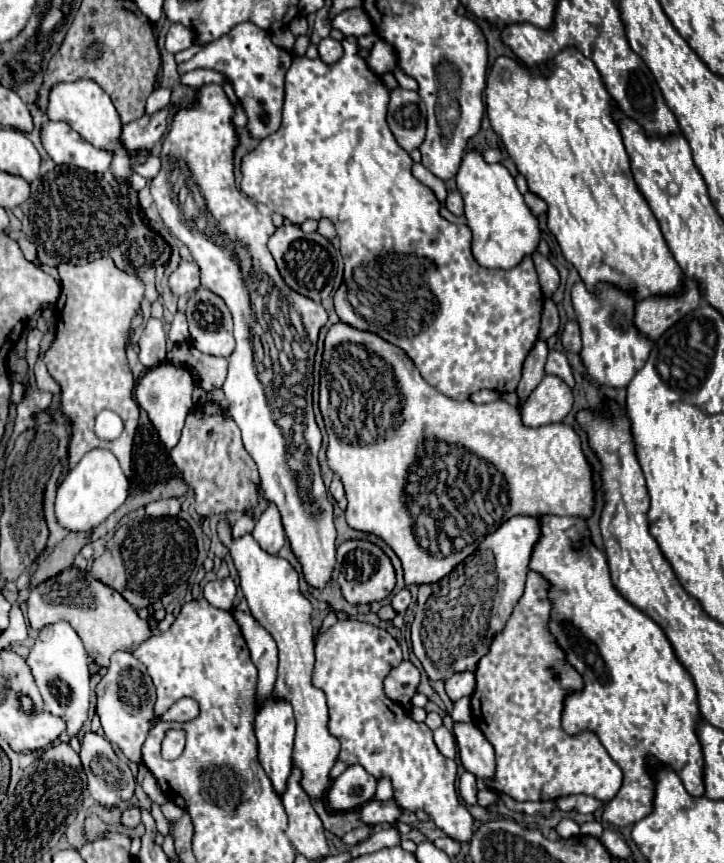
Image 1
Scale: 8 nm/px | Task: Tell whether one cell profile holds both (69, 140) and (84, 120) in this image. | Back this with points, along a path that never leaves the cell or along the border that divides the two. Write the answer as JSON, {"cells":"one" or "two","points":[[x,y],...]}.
{"cells":"two","points":[[50,120],[62,121],[68,124],[70,128],[78,132],[94,148],[109,152],[112,155],[110,170]]}

